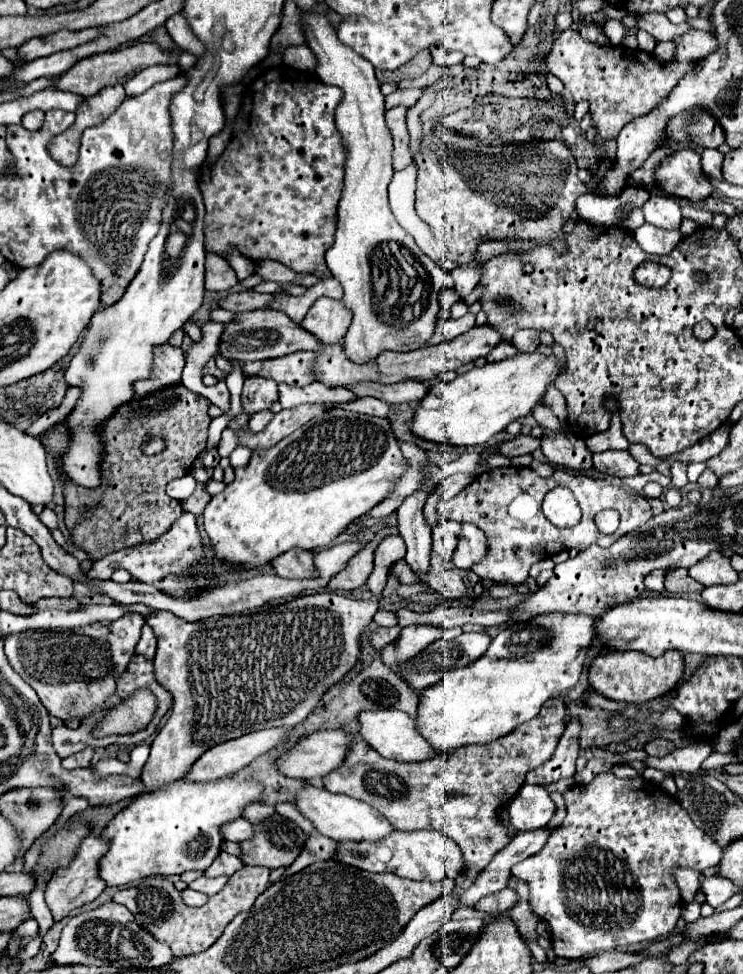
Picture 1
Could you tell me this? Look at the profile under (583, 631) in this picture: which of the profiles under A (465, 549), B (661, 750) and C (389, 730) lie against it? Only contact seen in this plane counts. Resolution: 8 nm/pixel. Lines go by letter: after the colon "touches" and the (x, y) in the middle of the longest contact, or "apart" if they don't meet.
A: apart
B: apart
C: touches (424, 737)

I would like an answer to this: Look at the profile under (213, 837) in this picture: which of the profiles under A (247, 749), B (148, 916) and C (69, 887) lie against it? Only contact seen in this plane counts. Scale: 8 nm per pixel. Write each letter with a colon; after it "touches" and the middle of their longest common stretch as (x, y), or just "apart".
A: touches (209, 781)
B: touches (152, 875)
C: touches (100, 858)

